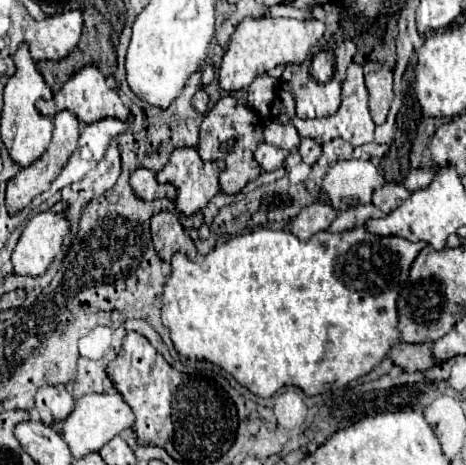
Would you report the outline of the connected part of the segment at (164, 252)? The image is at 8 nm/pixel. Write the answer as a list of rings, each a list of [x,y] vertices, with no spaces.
[[[158,212],[152,216],[152,244],[164,262],[176,252],[186,254],[190,260],[198,256],[194,242],[172,212]]]

